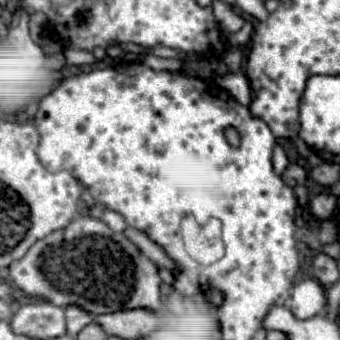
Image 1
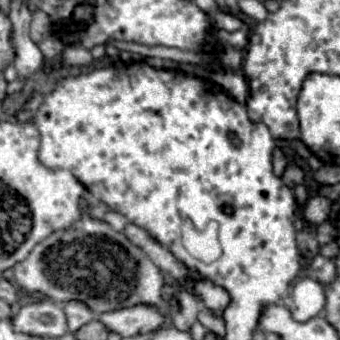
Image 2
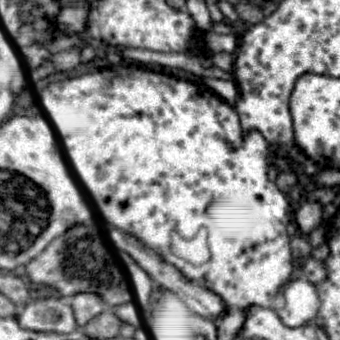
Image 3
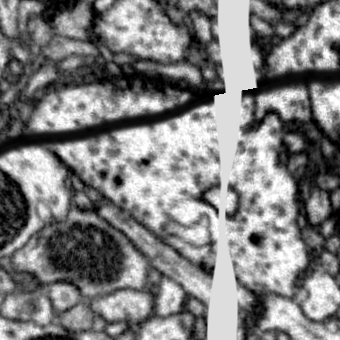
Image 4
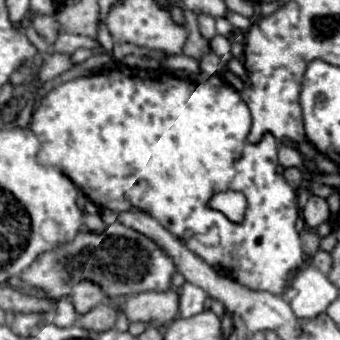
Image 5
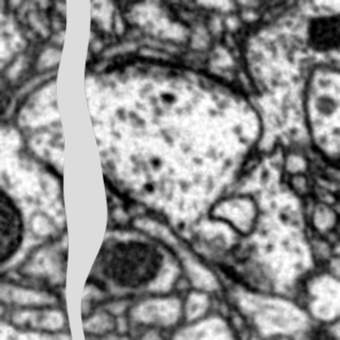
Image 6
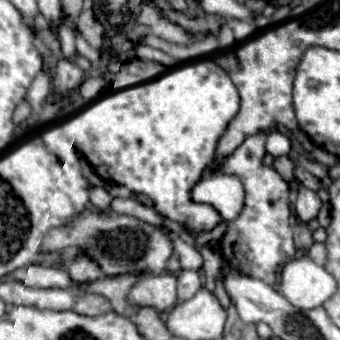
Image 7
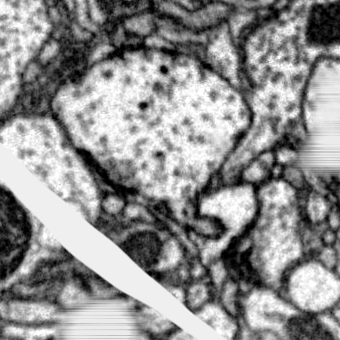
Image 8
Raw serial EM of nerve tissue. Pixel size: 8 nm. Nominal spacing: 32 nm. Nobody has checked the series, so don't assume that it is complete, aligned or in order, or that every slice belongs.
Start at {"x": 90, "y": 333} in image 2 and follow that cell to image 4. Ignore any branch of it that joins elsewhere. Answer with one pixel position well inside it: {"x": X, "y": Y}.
{"x": 80, "y": 318}

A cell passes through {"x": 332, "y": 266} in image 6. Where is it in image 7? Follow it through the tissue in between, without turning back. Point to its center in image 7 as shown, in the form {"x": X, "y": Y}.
{"x": 318, "y": 254}

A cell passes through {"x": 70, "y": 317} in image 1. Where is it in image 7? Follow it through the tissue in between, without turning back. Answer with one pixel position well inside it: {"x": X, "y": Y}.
{"x": 81, "y": 271}

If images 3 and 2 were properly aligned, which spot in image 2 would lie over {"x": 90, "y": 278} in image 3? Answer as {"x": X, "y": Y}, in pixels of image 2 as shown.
{"x": 79, "y": 283}

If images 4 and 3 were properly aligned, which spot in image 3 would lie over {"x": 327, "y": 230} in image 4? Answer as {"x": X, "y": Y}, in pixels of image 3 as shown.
{"x": 314, "y": 240}

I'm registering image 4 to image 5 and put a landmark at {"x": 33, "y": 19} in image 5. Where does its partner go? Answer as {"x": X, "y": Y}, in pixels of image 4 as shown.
{"x": 25, "y": 20}

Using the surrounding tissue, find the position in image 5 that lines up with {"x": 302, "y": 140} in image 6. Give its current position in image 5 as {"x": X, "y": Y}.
{"x": 294, "y": 134}

